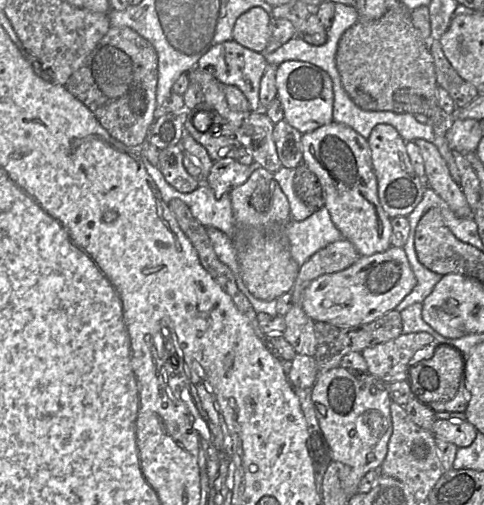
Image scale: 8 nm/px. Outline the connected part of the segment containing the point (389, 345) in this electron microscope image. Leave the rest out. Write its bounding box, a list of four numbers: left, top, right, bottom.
[362,332,438,383]

